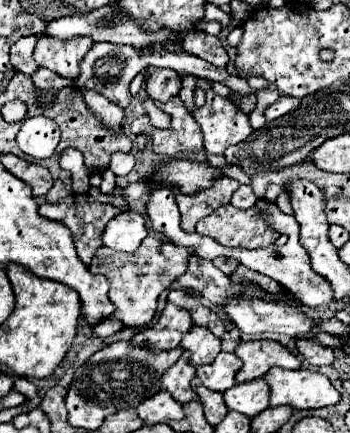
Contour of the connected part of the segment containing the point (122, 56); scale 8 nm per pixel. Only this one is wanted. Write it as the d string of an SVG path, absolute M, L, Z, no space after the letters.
M95 43L91 47L91 51L85 55L85 59L79 63L79 67L81 67L81 73L75 79L75 85L79 89L93 89L123 109L131 103L129 83L133 81L135 75L139 75L147 67L167 67L167 69L175 69L179 73L189 73L189 75L195 75L195 77L207 79L207 81L217 81L217 83L227 85L231 91L237 91L239 95L249 95L249 91L251 91L251 87L245 79L229 75L225 69L205 63L203 59L195 59L195 55L187 55L185 51L143 51L143 49L131 47L131 45Z

